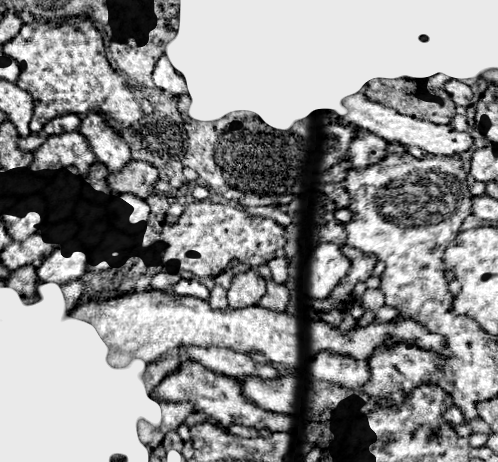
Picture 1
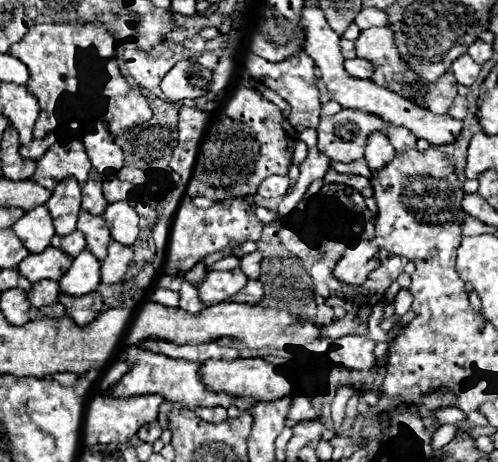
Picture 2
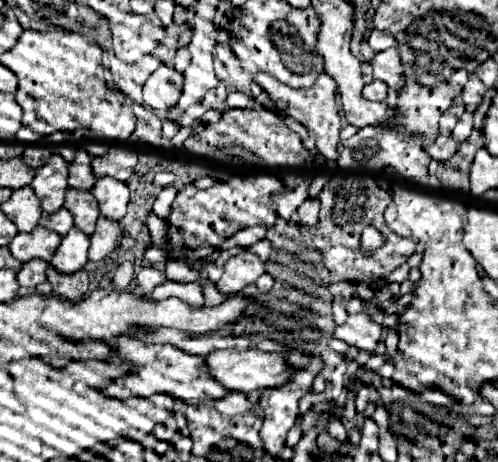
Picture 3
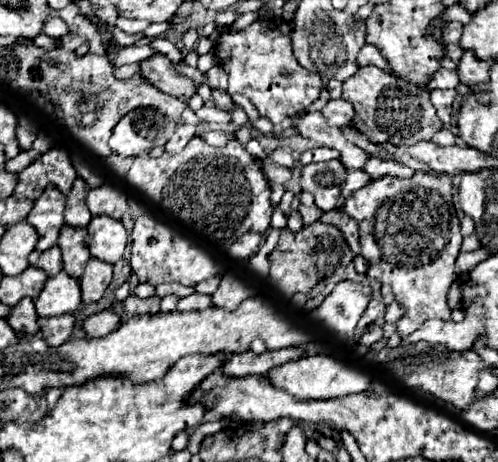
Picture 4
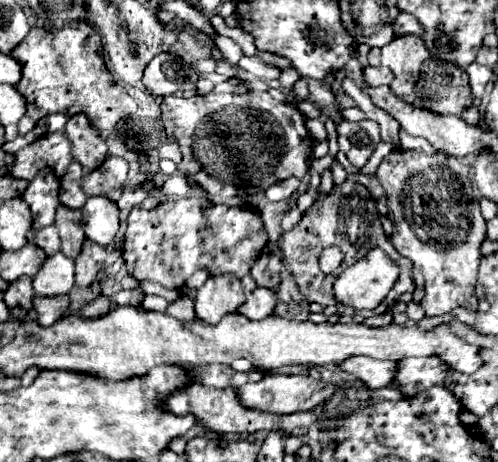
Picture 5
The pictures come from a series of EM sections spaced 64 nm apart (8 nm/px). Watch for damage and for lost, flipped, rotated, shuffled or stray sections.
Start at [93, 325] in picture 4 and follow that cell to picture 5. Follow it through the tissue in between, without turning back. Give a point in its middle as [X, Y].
[98, 308]

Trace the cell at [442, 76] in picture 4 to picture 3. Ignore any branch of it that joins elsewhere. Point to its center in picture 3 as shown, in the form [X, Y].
[488, 73]

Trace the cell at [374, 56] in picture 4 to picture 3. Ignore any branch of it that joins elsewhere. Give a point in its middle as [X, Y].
[378, 42]

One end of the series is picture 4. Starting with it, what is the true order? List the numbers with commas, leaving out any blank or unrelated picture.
4, 5, 1, 2, 3

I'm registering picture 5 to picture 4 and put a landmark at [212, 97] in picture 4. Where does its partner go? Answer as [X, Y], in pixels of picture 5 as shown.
[238, 55]

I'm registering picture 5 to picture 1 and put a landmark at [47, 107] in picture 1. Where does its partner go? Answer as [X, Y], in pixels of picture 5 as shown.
[41, 107]

